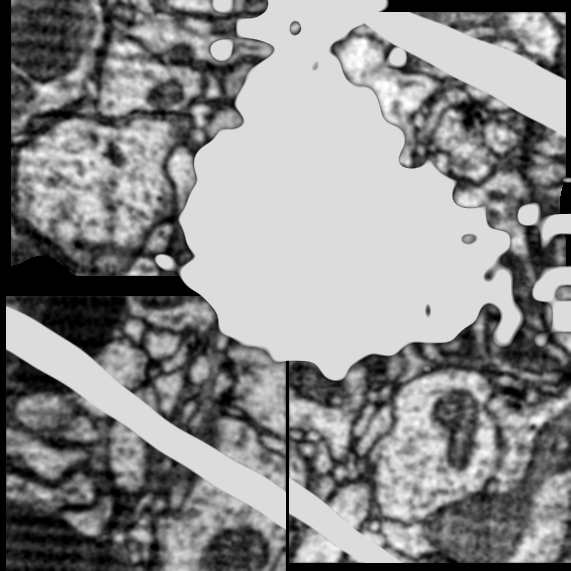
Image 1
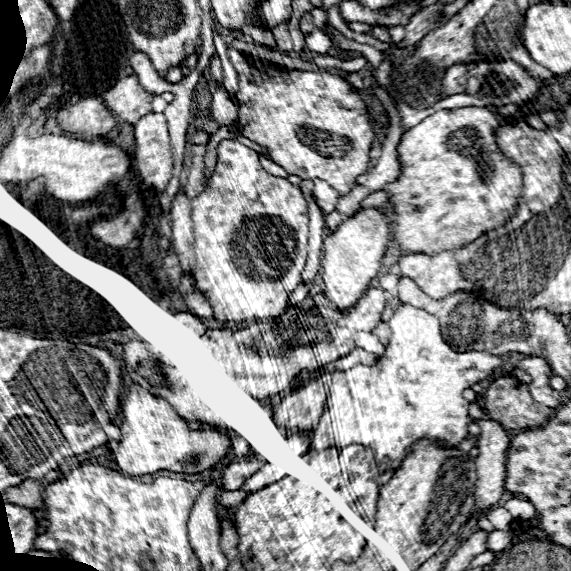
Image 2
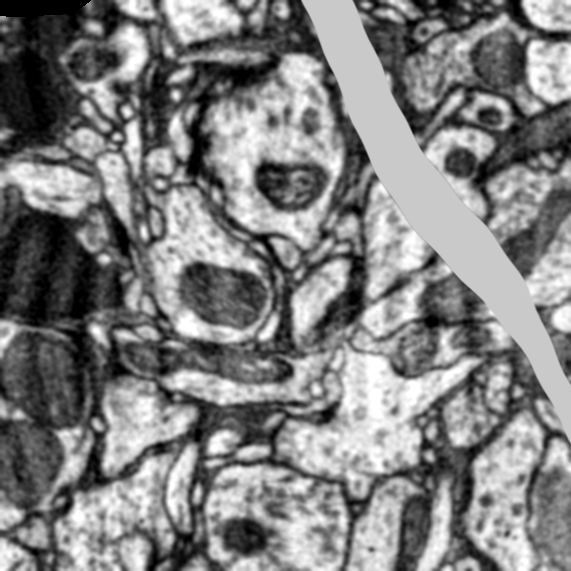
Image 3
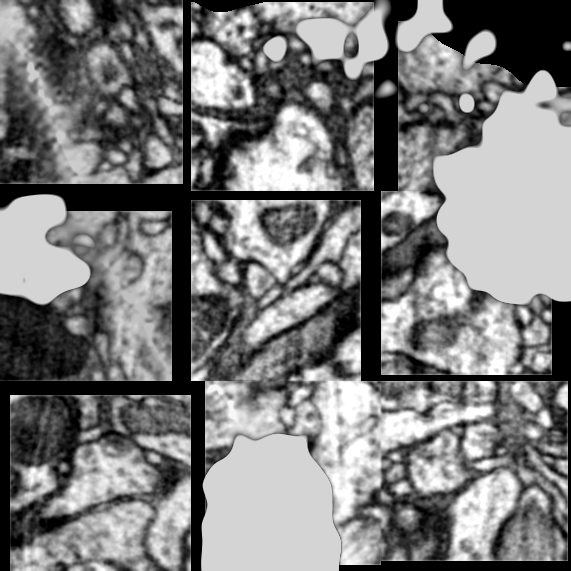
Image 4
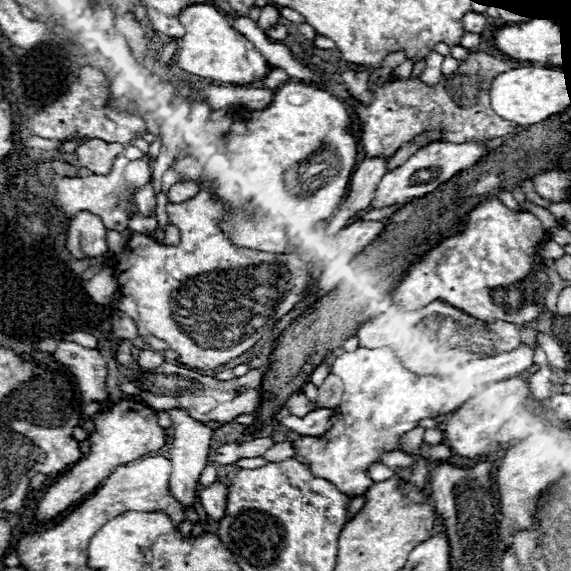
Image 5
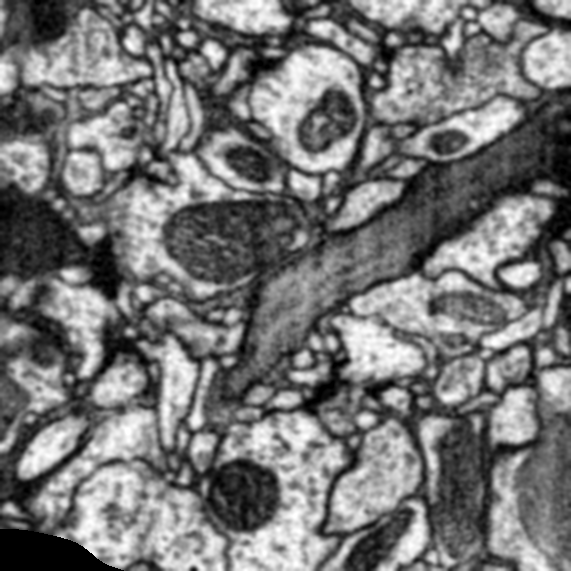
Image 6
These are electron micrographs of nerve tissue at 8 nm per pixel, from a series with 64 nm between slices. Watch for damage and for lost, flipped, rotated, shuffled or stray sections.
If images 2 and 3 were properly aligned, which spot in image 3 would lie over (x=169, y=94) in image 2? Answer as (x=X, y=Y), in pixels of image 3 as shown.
(x=122, y=132)

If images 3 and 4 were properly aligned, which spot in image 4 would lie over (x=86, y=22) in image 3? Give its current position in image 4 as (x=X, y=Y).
(x=112, y=23)

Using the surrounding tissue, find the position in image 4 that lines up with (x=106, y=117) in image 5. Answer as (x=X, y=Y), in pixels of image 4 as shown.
(x=95, y=122)

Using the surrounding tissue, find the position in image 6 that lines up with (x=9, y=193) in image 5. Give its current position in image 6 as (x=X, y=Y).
(x=6, y=135)

